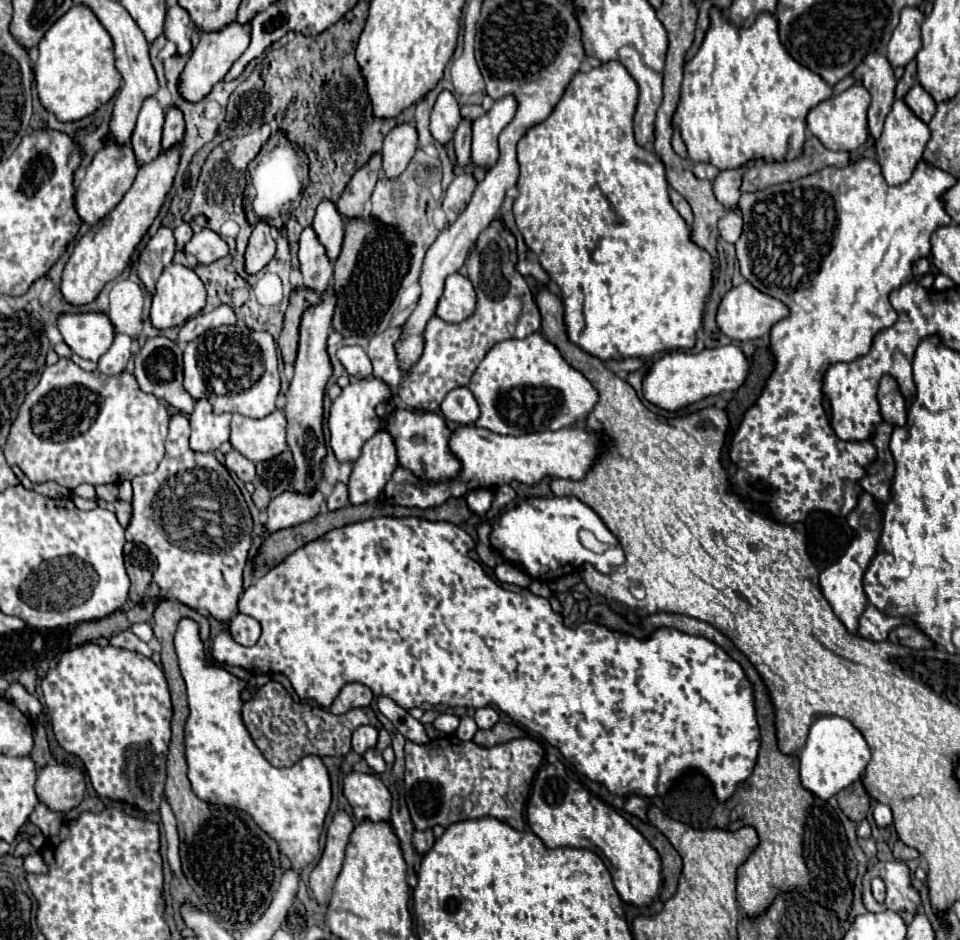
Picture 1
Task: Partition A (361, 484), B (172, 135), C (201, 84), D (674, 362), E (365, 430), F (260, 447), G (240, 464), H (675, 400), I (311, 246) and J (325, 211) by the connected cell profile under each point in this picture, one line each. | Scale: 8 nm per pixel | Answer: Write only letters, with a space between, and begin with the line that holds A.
A
B
C
D H
E
F
G
I
J

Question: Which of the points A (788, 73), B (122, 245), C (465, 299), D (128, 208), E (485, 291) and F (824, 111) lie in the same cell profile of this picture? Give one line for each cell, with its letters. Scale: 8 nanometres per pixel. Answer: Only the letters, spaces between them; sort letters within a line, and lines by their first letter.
A
B D
C
E
F

